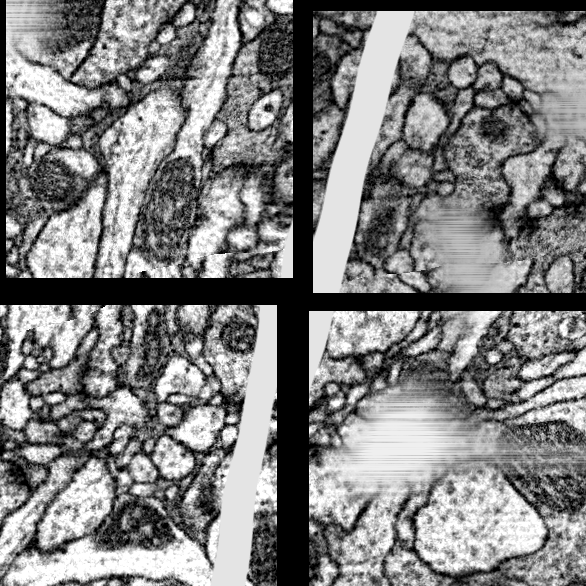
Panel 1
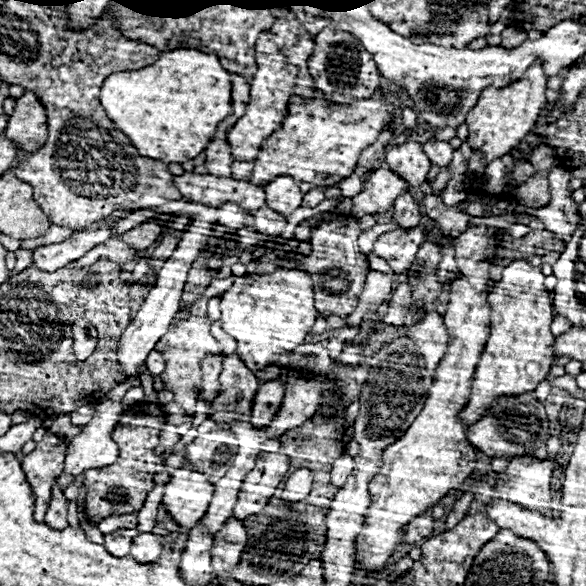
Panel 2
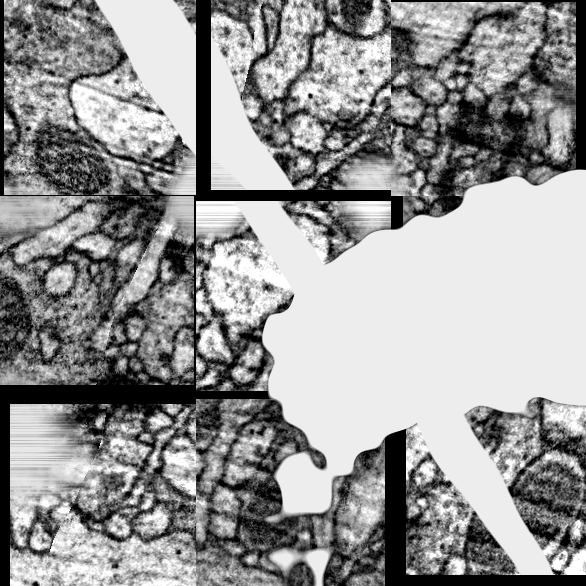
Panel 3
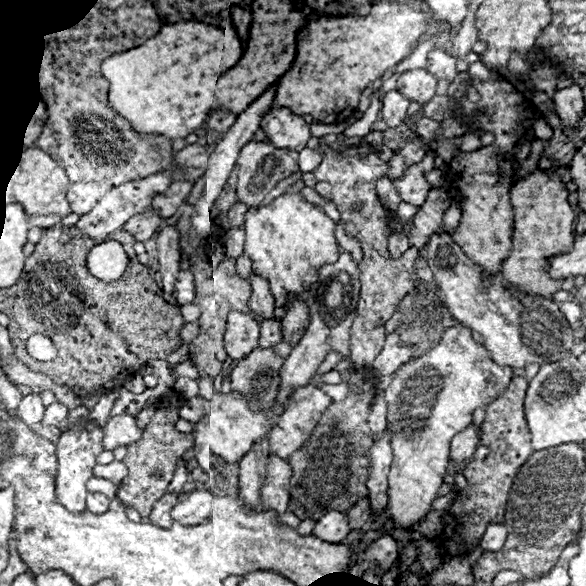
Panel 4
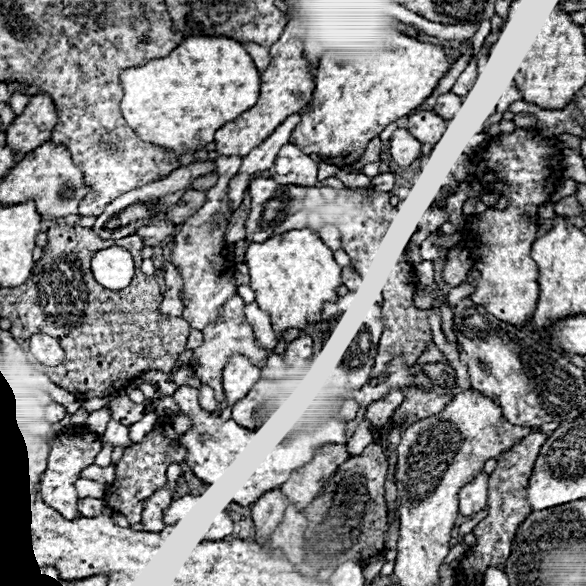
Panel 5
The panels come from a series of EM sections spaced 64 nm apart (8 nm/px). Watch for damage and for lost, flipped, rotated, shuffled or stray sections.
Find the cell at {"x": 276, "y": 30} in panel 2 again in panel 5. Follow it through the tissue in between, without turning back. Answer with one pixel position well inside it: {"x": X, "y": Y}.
{"x": 287, "y": 85}

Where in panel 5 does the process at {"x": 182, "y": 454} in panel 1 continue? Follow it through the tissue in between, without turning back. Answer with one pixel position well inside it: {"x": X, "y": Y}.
{"x": 426, "y": 127}

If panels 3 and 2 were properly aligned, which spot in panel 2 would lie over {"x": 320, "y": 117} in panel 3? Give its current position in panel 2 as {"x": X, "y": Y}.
{"x": 296, "y": 176}

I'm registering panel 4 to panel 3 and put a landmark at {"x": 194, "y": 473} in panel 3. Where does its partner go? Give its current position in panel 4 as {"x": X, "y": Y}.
{"x": 230, "y": 441}

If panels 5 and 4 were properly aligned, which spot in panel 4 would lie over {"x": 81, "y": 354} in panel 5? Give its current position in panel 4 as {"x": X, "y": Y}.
{"x": 78, "y": 347}

